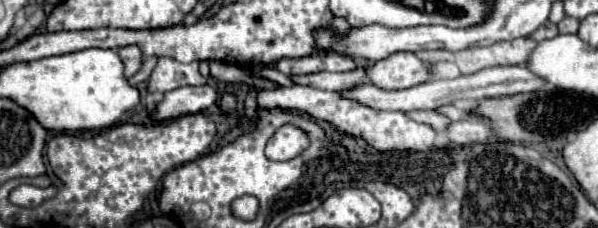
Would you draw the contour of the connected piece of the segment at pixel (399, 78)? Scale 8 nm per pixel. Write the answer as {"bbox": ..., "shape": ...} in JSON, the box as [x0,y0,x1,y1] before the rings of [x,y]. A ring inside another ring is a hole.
{"bbox":[369,53,427,89],"shape":[[[393,53],[369,67],[369,81],[381,89],[407,89],[427,81],[427,67],[415,53]]]}

